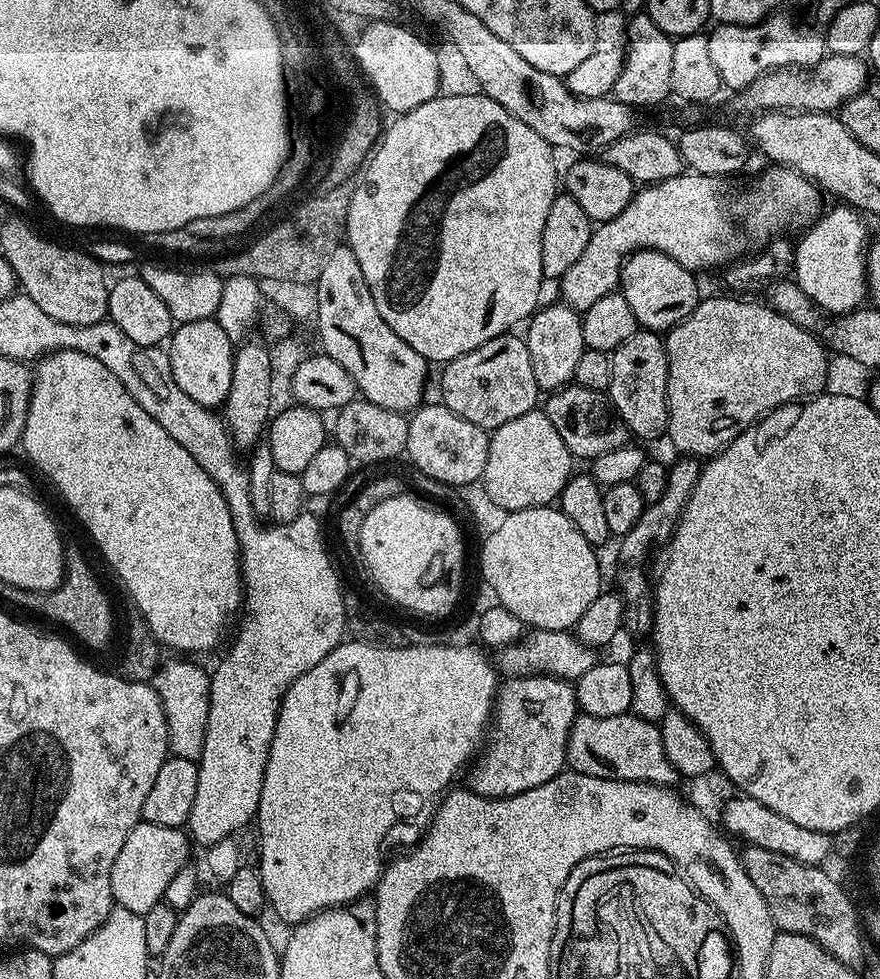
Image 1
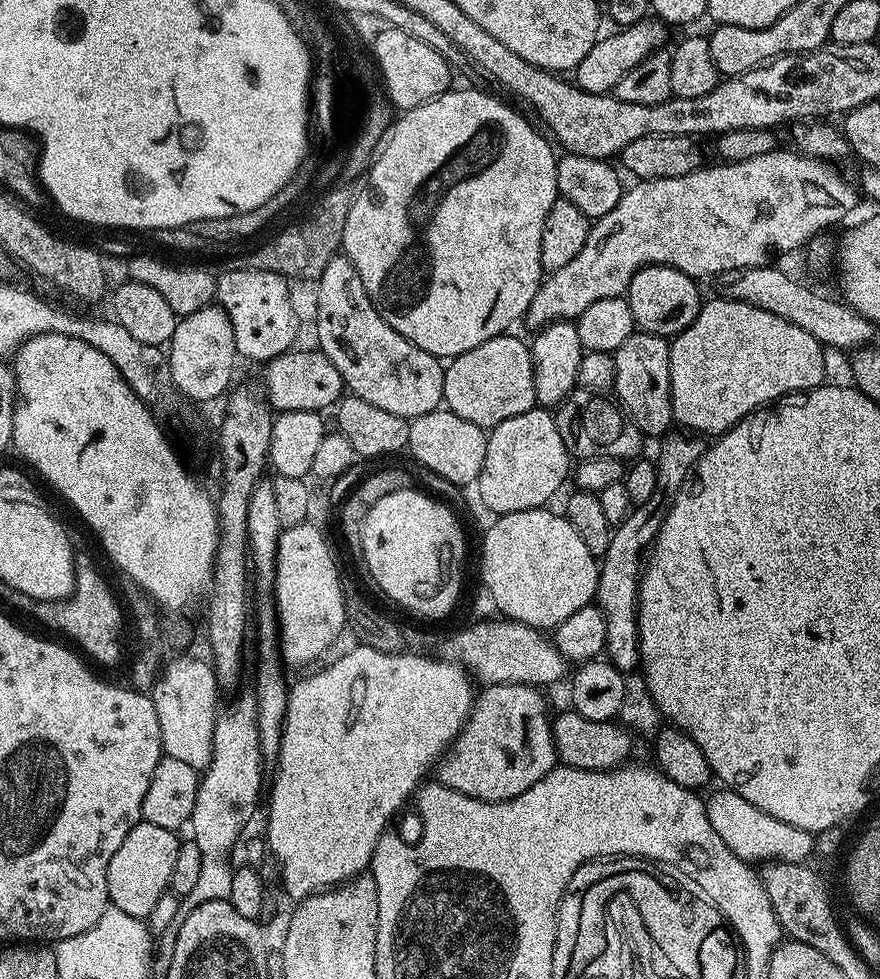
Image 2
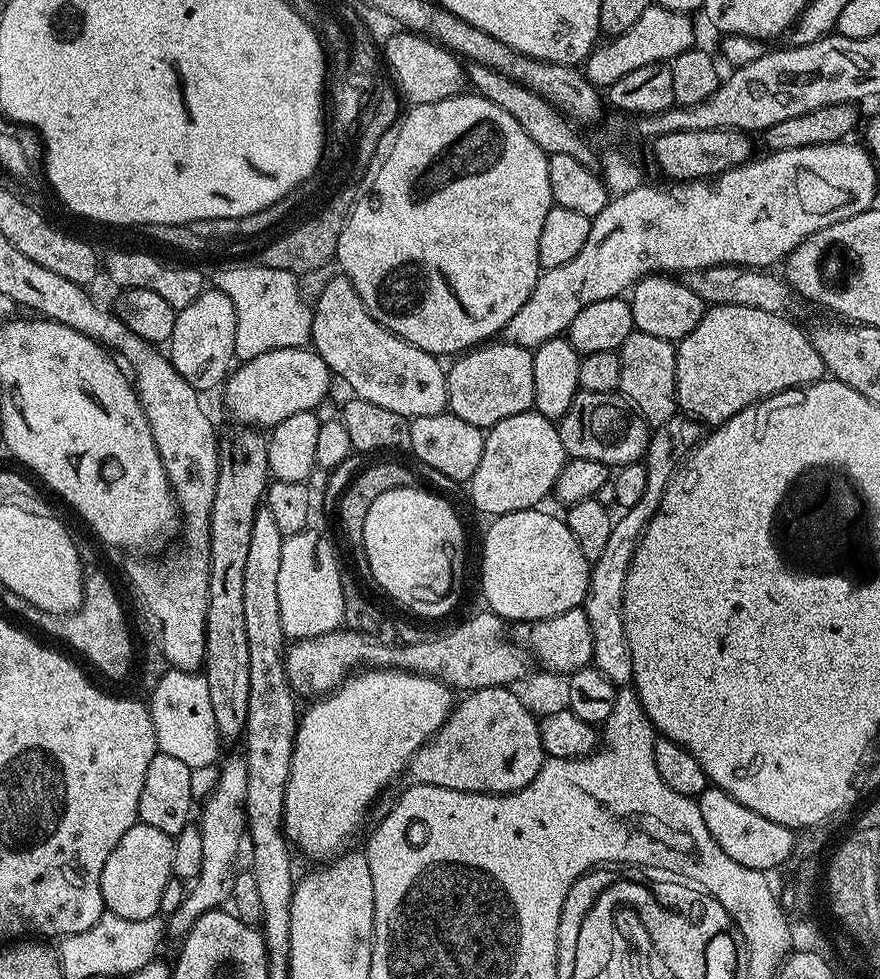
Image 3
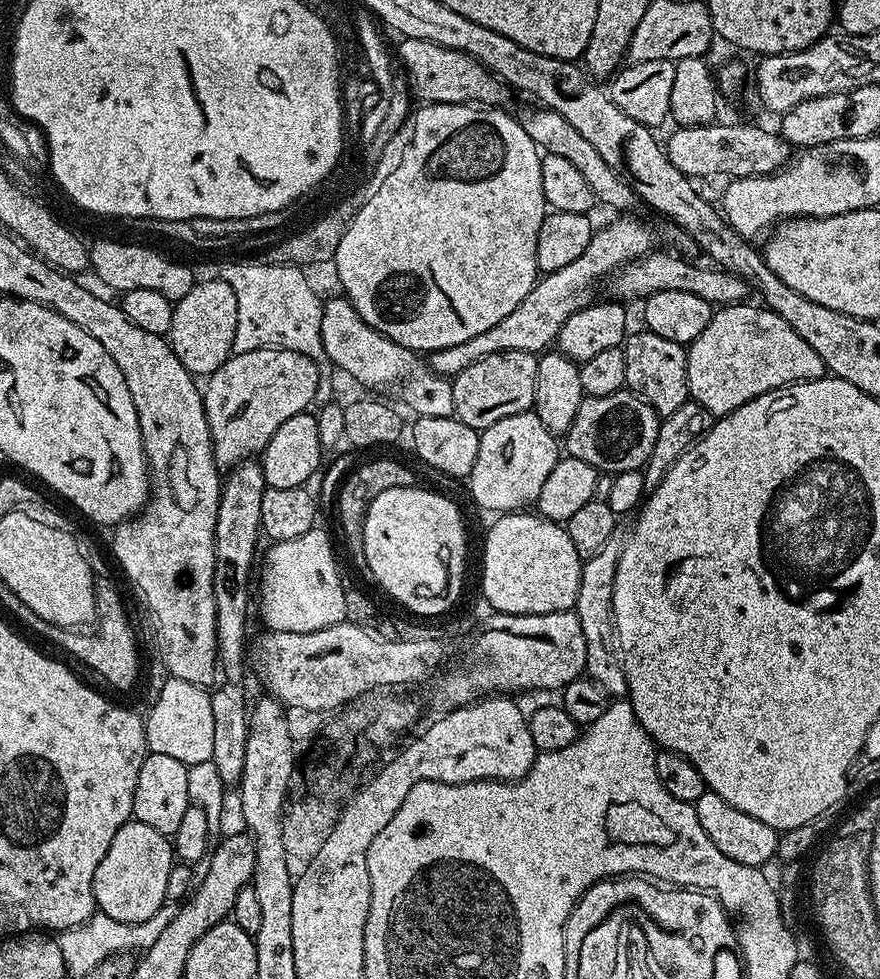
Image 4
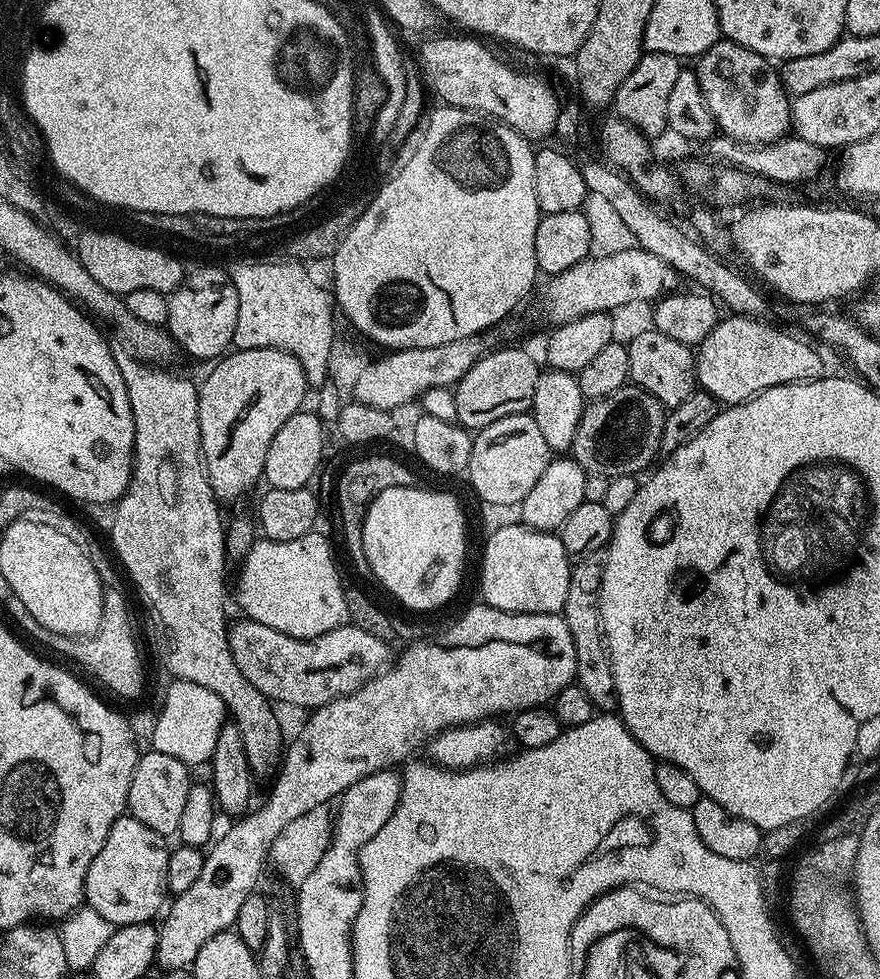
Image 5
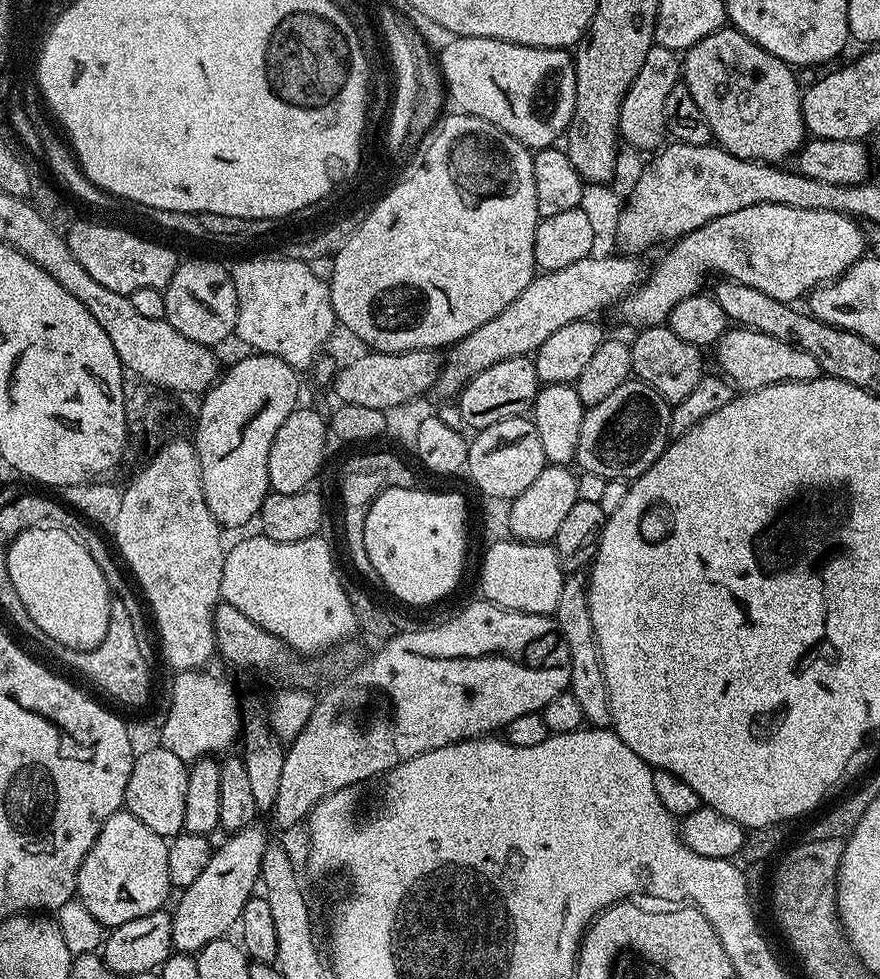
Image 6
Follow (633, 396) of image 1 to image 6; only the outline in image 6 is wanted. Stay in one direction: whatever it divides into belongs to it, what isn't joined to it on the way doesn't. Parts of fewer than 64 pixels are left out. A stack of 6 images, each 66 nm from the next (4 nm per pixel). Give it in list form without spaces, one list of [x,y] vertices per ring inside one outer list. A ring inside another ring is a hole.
[[[644,326],[639,329],[636,341],[631,341],[632,350],[632,376],[646,382],[669,404],[674,405],[706,375],[704,368],[705,353],[698,346],[690,342],[682,342],[674,330],[666,326]]]

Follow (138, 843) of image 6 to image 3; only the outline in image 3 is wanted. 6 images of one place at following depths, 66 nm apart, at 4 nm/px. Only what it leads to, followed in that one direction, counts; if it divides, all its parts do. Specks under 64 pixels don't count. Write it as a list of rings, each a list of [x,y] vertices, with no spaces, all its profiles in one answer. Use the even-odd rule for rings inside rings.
[[[137,823],[126,834],[122,834],[122,842],[110,850],[110,858],[106,858],[106,866],[102,866],[102,898],[105,909],[113,916],[145,920],[160,912],[162,890],[166,882],[173,879],[172,846],[173,837],[162,834],[162,830],[154,830],[154,826]]]

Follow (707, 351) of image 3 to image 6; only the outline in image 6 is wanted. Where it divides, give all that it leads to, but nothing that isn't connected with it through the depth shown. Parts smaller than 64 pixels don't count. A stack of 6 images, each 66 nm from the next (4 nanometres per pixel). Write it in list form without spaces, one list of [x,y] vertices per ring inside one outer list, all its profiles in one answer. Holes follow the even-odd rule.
[[[729,327],[720,343],[715,345],[715,352],[716,360],[720,363],[719,371],[737,389],[744,392],[752,392],[755,388],[765,388],[771,384],[797,384],[819,380],[822,376],[818,362],[814,362],[814,358],[810,358],[806,350],[787,340],[770,338],[770,334],[756,332],[753,328]]]

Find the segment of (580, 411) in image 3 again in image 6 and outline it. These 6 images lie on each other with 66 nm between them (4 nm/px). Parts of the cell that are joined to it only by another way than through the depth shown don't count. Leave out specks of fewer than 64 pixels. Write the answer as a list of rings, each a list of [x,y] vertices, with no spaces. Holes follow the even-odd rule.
[[[630,378],[614,394],[598,406],[587,409],[582,418],[582,431],[578,434],[578,450],[576,451],[575,463],[590,474],[602,474],[607,480],[627,480],[629,482],[638,479],[645,470],[664,453],[670,443],[670,418],[672,417],[672,405],[658,394],[646,382]]]

